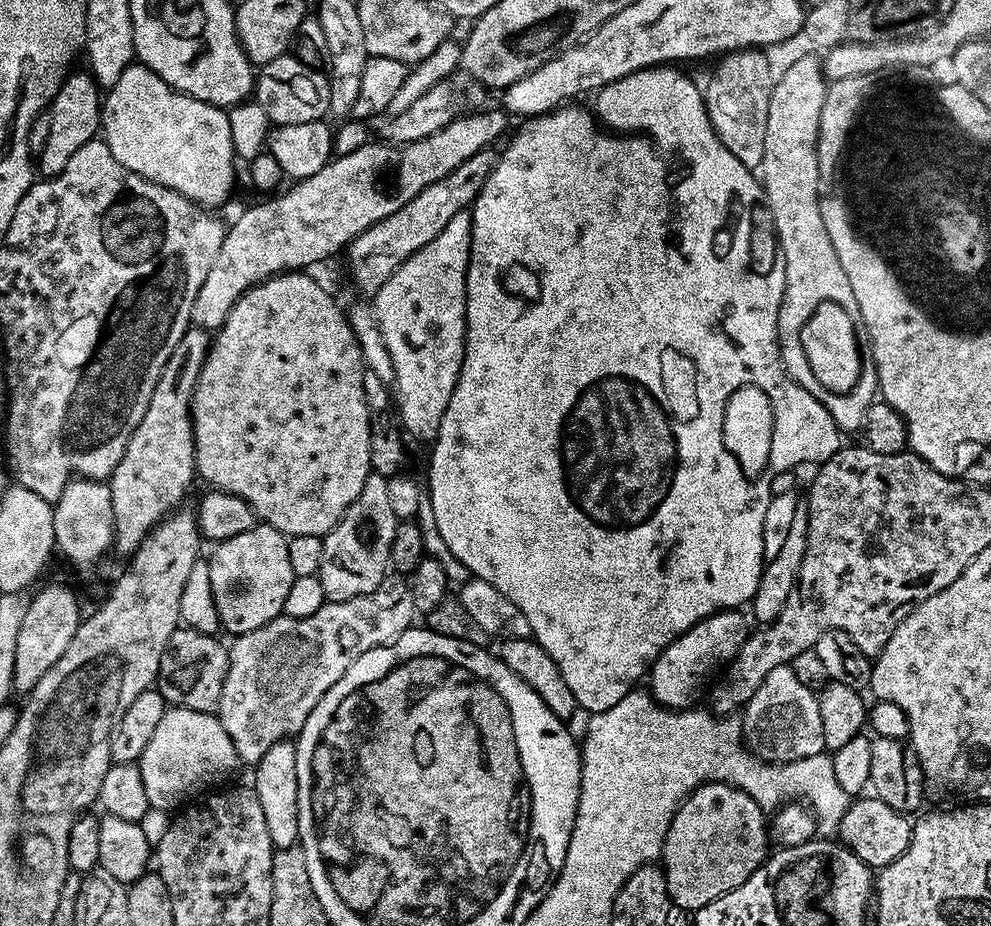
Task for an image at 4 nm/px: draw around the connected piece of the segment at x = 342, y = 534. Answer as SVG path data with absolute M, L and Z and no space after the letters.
M369 474L362 494L350 502L339 522L323 537L322 566L318 575L325 601L339 606L359 600L361 596L371 596L390 570L390 546L394 546L397 523L390 503L388 477Z

